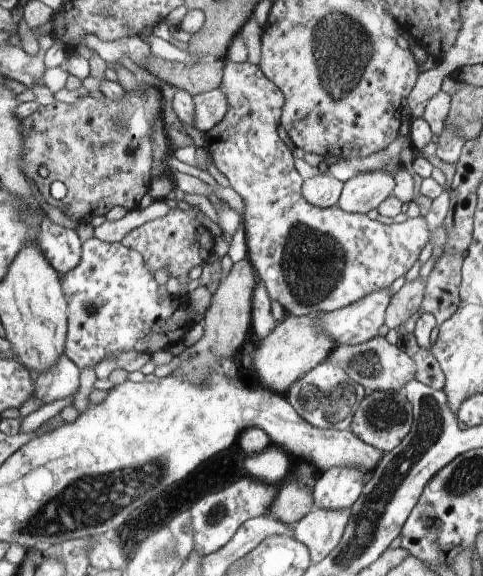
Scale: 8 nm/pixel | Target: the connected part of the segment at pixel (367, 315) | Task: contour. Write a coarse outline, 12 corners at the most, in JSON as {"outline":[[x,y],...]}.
{"outline":[[389,287],[320,315],[336,344],[380,335],[393,296]]}

